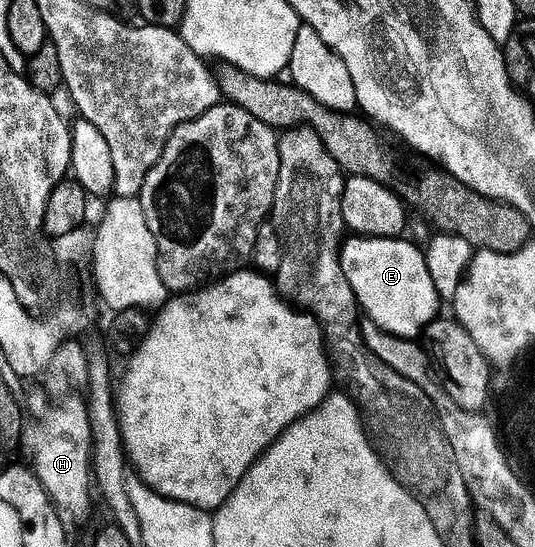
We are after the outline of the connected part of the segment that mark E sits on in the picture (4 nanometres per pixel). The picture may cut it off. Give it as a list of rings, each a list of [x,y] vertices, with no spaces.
[[[349,237],[341,244],[341,268],[357,298],[357,305],[370,322],[384,332],[397,338],[418,340],[428,330],[430,324],[441,314],[443,298],[435,289],[428,268],[426,252],[415,244],[408,243],[405,237],[396,239],[371,239],[368,237]]]

